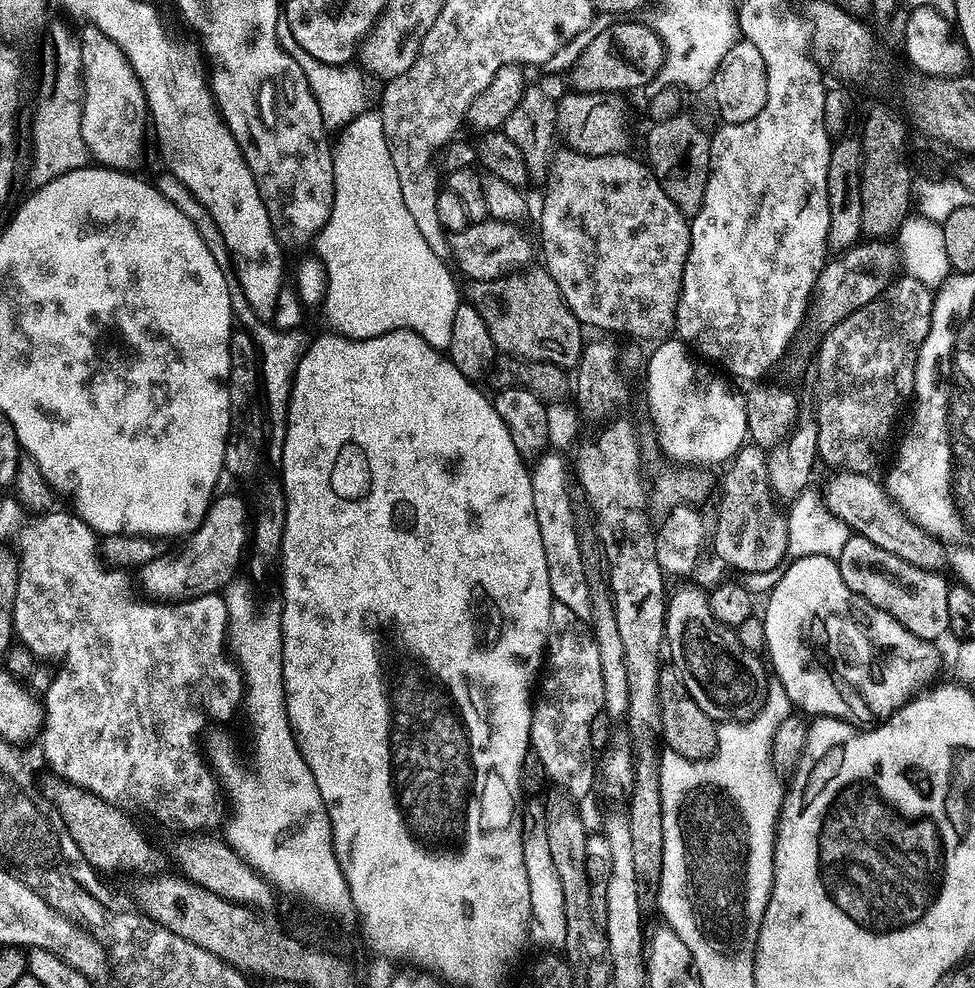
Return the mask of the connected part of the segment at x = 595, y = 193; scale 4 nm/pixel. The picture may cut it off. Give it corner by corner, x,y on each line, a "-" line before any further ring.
564,150
561,156
559,153
553,159
546,177
548,189
544,192
544,205
540,208
540,236
544,239
542,268
550,278
554,278
554,286
558,286
558,290
562,290
562,298
566,298
566,306
570,306
574,318
578,318
581,325
588,327
589,324
592,328
601,328
604,331
601,333
615,334
617,337
633,336
636,340
659,342
665,339
676,325
676,307
682,290
682,274
690,250
692,229
689,217
683,216
678,210
678,206
674,206
674,202
670,202
670,198
666,198
666,190
662,190
651,167
648,167
642,160
640,162
630,156
620,155
587,156
581,152

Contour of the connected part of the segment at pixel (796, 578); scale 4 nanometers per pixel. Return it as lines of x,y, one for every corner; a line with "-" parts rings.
824,556
798,557
776,578
776,585
762,611
766,630
766,660
768,656
770,672
776,675
773,676
775,683
786,690
786,698
792,703
793,709
801,713
809,712
812,718
833,716
836,720
851,721
853,688
860,695
861,702
874,715
880,716
876,718
887,718
907,704
924,686
922,684
939,670
937,645
910,634
910,630
890,618
886,610
878,610
866,602
866,598
851,592
846,582
842,582
840,566
835,559

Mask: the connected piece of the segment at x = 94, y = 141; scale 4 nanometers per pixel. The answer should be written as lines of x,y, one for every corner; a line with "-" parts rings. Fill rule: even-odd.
88,22
83,26
78,32
85,84
82,136
89,155
99,165
127,171
139,160
144,132
146,136
144,91
117,43
103,34
97,24

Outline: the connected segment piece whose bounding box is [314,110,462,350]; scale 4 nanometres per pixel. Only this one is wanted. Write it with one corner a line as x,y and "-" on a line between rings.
365,110
354,122
339,129
331,149
334,170
332,209
326,226
316,235
314,247
319,263
324,265
324,299
322,309
333,333
347,340
365,340
387,332
413,332
431,348
446,350
450,346
450,330
454,310
462,303
448,264
438,258
422,239
413,216
402,202
402,186
398,186
398,170
390,158
386,130
382,130
379,111

